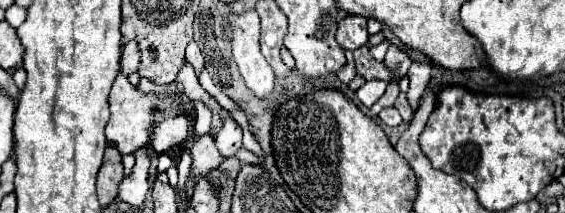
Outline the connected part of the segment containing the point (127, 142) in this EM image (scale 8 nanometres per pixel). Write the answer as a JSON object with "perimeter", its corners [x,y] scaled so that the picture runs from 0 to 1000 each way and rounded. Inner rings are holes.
{"perimeter":[[[212,347],[202,376],[202,404],[198,404],[195,451],[191,451],[195,526],[198,535],[195,535],[195,563],[191,563],[191,592],[188,592],[188,657],[198,667],[216,732],[237,723],[265,648],[265,620],[269,620],[269,545],[276,526],[276,488],[283,488],[290,469],[312,469],[312,460],[322,460],[322,451],[315,432],[308,432],[308,441],[287,441],[287,451],[280,451],[280,441],[248,441],[241,423],[241,404],[234,404],[227,385],[227,366],[219,347]]]}

